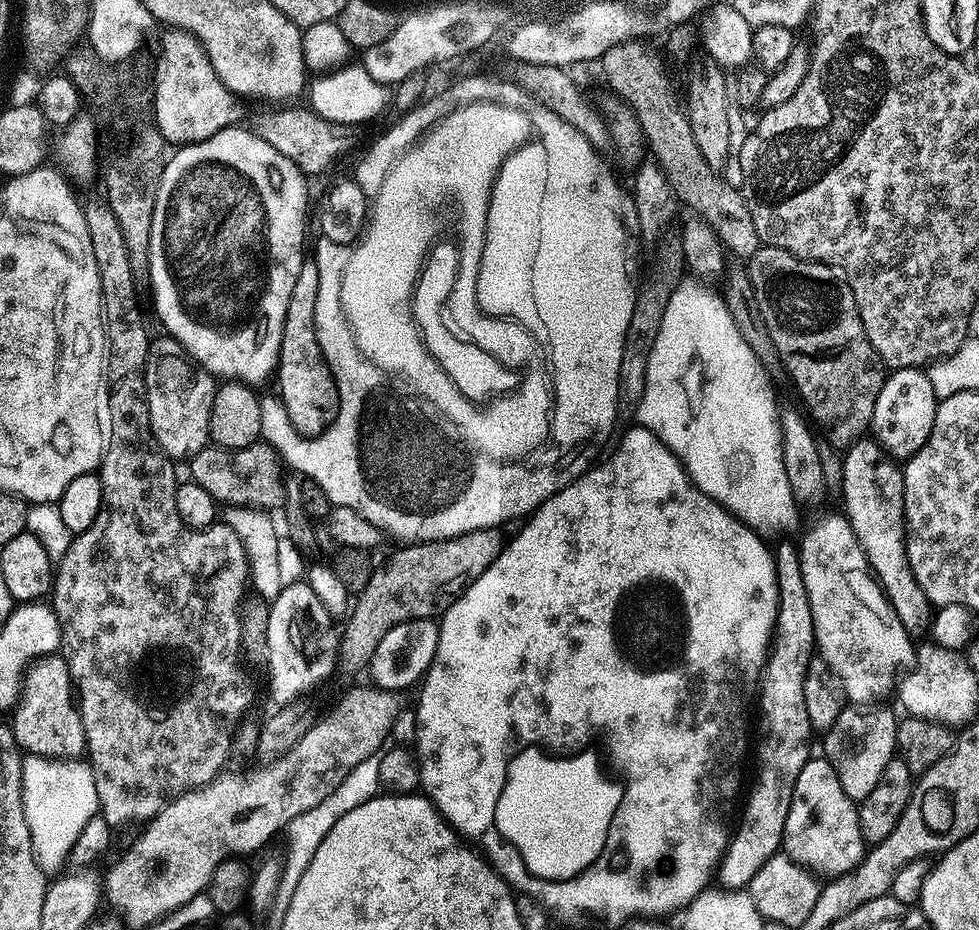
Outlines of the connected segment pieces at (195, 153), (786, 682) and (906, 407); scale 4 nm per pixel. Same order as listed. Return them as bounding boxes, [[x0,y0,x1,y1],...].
[[150,126,309,386],[718,544,816,890],[871,368,937,462]]

